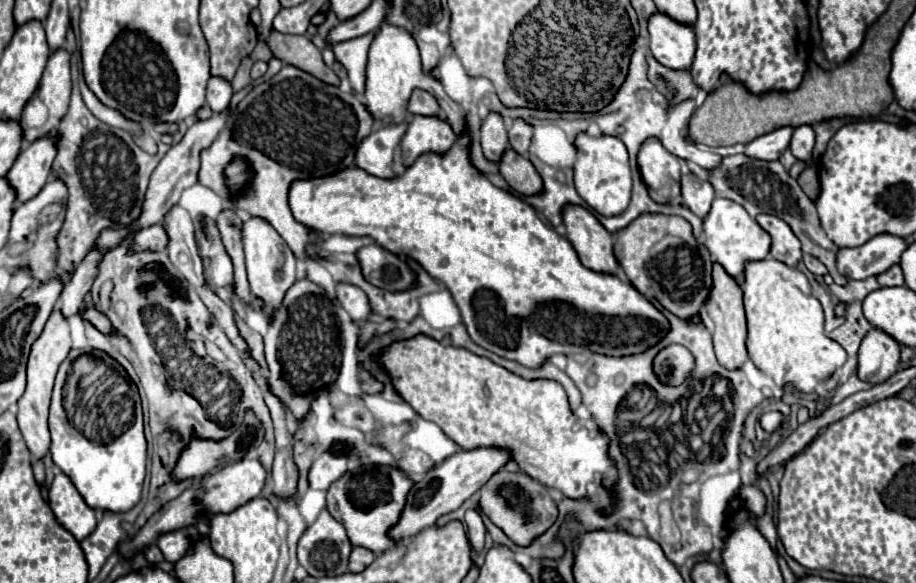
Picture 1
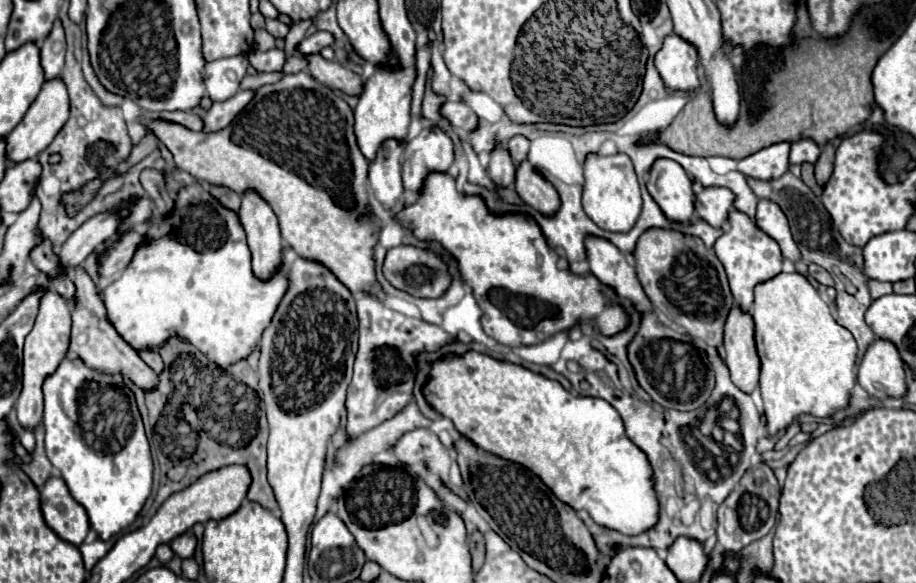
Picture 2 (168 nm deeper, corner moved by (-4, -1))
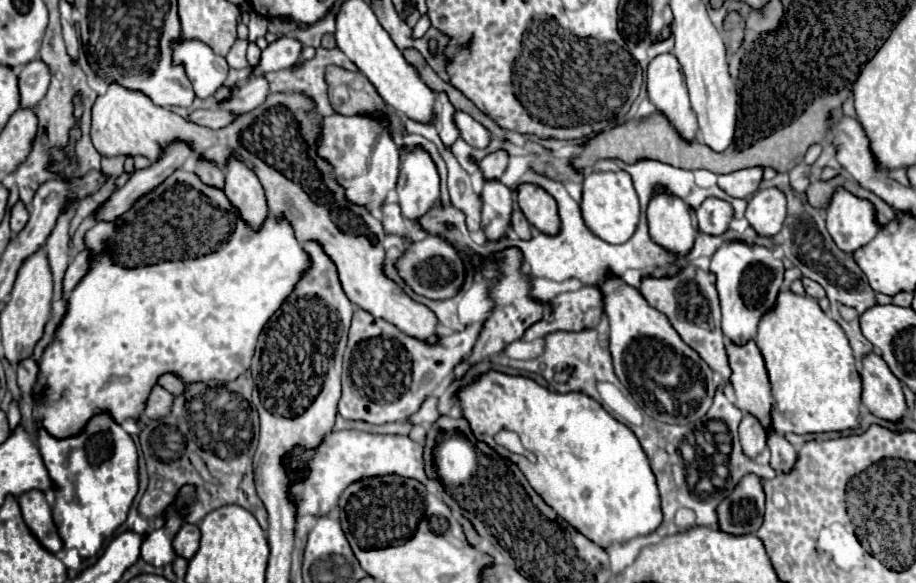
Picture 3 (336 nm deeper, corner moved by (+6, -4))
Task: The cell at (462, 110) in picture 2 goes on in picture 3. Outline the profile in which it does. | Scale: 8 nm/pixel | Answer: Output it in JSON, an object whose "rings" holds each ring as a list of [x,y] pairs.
{"rings":[[[460,110],[454,112],[454,122],[462,140],[466,140],[474,148],[486,148],[486,144],[490,142],[490,136],[488,136],[488,130],[480,122],[476,122],[470,114],[460,112]]]}

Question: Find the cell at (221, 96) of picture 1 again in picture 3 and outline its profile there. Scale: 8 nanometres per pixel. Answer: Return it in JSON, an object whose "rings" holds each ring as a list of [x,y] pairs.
{"rings":[[[182,40],[174,44],[174,62],[184,64],[198,98],[214,96],[230,70],[226,58],[216,56],[200,40]]]}

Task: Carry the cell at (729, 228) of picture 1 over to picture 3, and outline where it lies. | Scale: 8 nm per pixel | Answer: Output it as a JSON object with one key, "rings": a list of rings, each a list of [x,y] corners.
{"rings":[[[730,240],[714,252],[710,272],[716,274],[716,288],[722,304],[722,330],[732,342],[744,344],[756,336],[760,316],[774,306],[784,280],[782,260],[774,258],[766,246],[750,246],[740,240]]]}

